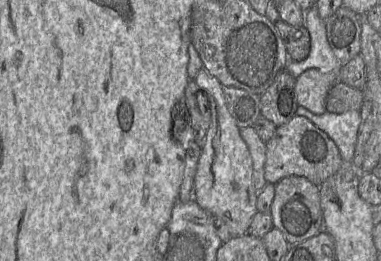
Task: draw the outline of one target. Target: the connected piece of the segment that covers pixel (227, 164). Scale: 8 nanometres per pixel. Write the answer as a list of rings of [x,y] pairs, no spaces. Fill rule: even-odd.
[[[202,68],[194,79],[206,94],[210,111],[210,126],[202,146],[194,185],[193,200],[215,219],[221,219],[230,229],[232,237],[247,234],[254,215],[258,192],[253,185],[253,165],[249,149],[242,139],[240,128],[226,106],[222,84]]]

